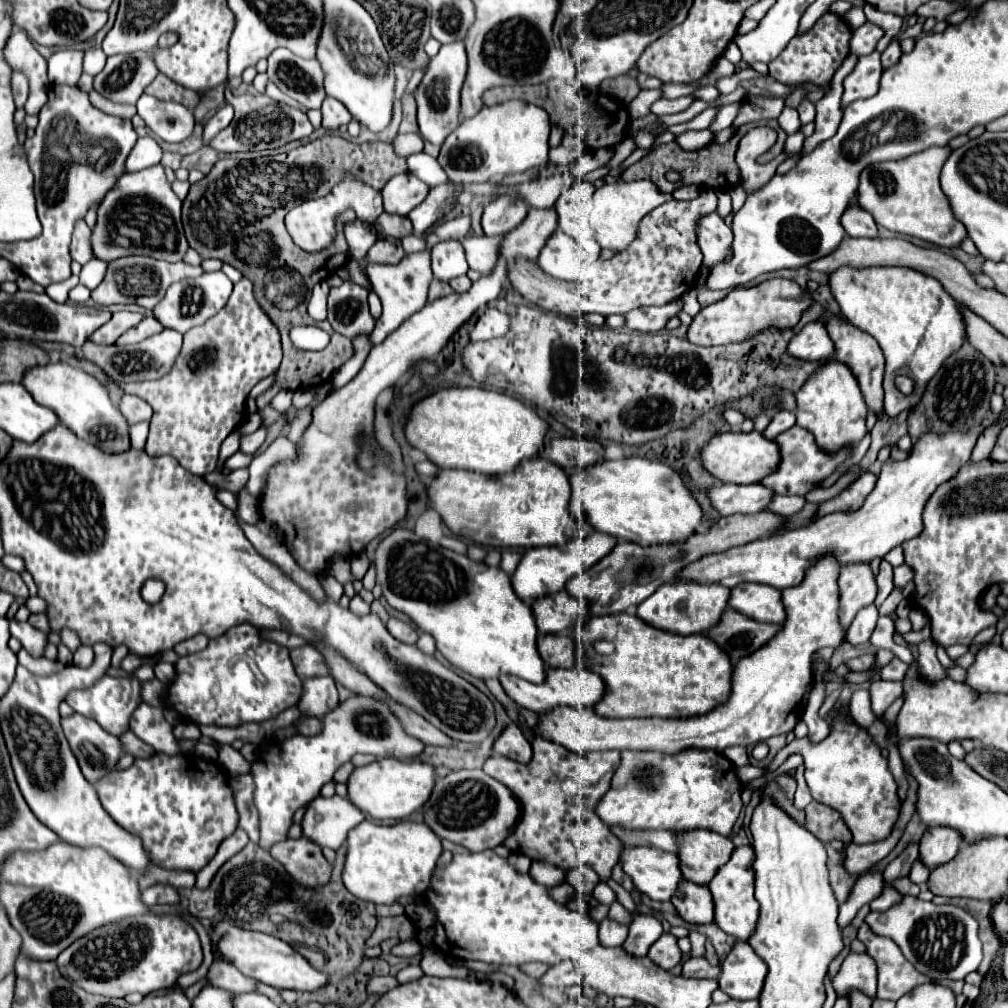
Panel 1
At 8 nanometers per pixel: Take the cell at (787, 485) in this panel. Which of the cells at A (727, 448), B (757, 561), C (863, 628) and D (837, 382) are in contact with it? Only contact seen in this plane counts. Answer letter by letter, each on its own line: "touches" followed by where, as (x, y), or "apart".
A: touches (777, 463)
B: apart
C: apart
D: touches (817, 444)

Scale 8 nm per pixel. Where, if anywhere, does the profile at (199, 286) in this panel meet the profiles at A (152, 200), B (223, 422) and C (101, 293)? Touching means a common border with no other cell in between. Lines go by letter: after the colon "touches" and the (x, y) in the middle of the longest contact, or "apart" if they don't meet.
A: apart
B: touches (214, 314)
C: touches (172, 284)

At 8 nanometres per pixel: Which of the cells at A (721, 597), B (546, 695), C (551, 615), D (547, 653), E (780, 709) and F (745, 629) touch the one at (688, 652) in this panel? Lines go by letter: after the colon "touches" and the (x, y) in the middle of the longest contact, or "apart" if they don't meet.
A: touches (667, 630)
B: touches (601, 680)
C: touches (580, 622)
D: touches (576, 648)
E: touches (670, 717)
F: touches (719, 648)

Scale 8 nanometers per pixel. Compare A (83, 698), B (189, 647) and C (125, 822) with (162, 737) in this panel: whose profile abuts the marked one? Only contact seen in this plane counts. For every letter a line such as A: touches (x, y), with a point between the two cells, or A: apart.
A: touches (132, 714)
B: apart
C: touches (167, 754)

